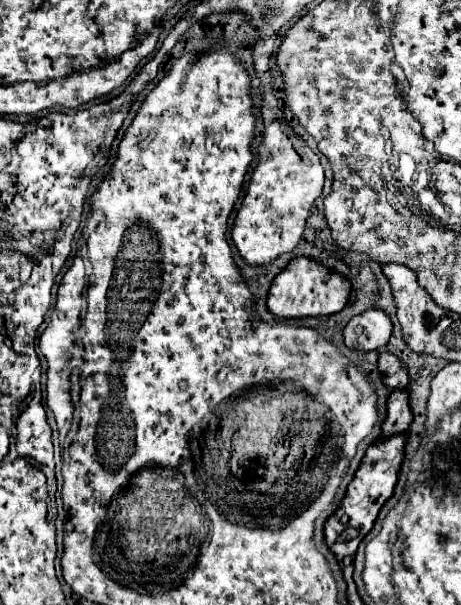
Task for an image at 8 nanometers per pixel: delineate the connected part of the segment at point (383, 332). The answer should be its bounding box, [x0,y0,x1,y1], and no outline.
[344,310,392,350]

